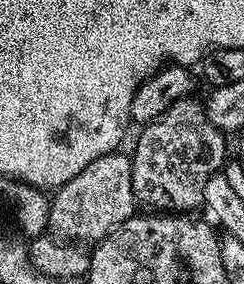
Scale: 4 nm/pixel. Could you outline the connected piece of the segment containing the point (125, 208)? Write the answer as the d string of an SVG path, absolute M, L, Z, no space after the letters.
M114 151L87 163L75 179L63 183L52 194L49 202L48 232L54 238L70 243L96 243L101 241L115 227L134 216L135 198L131 183L132 160L121 151Z

